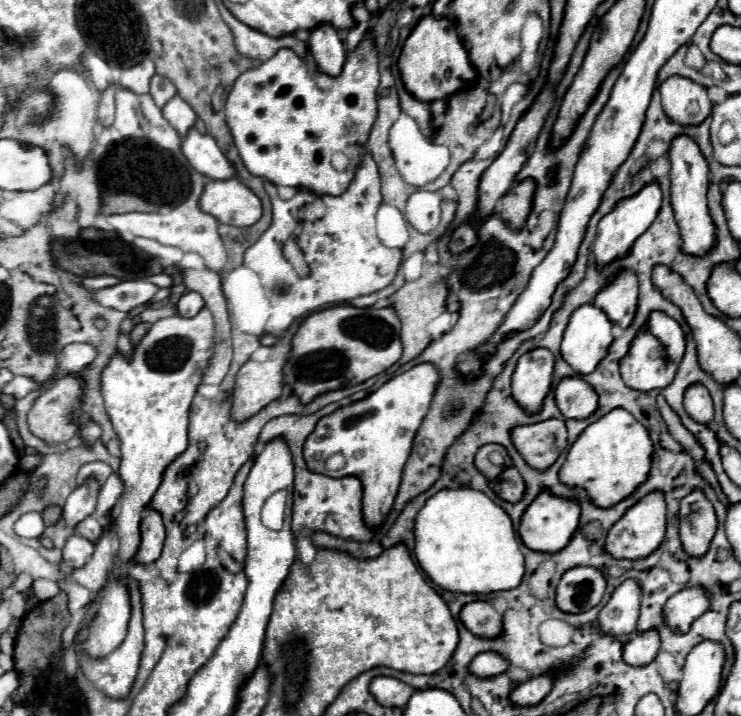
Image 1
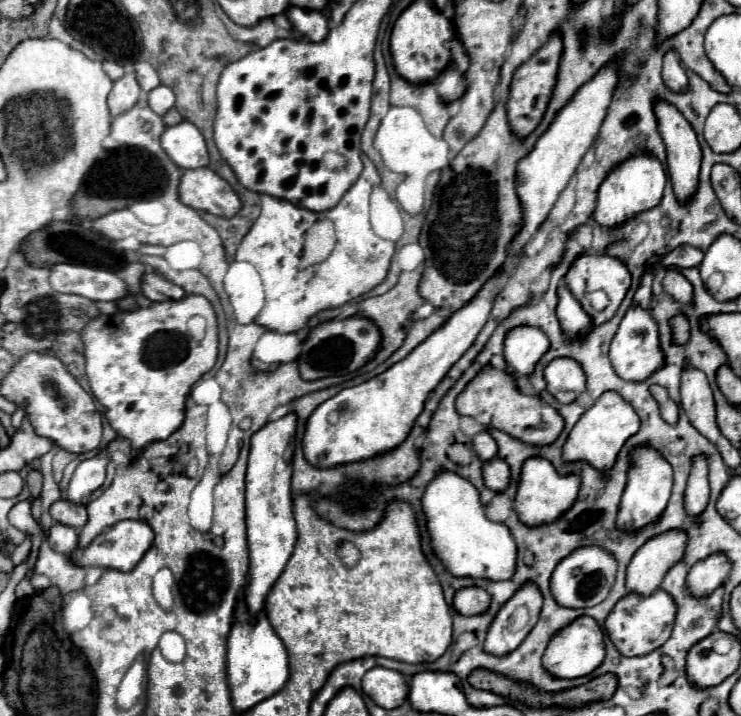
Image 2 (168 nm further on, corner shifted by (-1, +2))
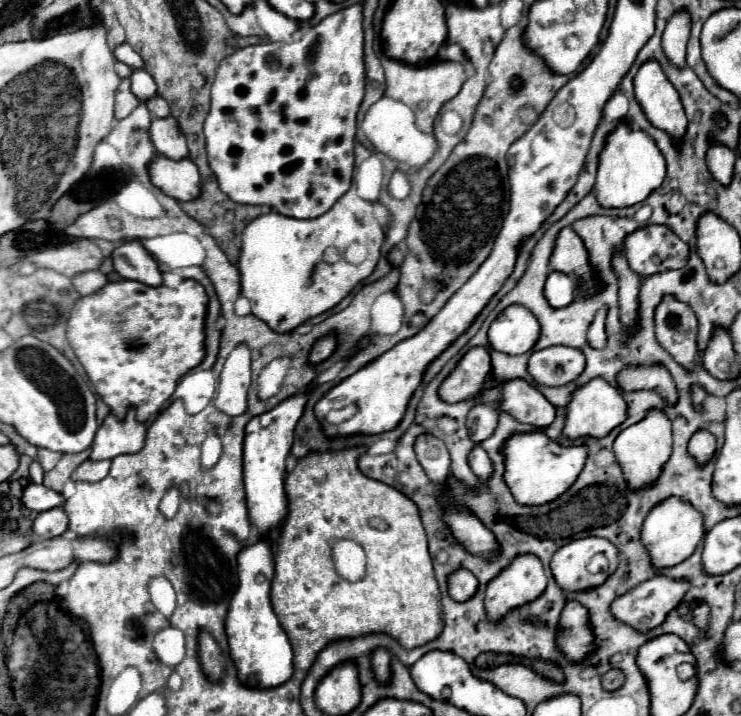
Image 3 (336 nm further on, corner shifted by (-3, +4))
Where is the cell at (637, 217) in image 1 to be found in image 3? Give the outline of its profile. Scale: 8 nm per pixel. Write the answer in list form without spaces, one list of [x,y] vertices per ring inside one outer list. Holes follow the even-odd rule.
[[[619,124],[615,132],[607,136],[607,144],[599,156],[599,170],[595,182],[595,196],[603,208],[625,208],[637,202],[643,202],[653,190],[657,190],[665,180],[665,158],[659,152],[657,144],[641,130],[633,130],[627,124]]]

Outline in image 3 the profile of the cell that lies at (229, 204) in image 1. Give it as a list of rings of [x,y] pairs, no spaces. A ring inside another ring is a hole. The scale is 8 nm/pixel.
[[[157,156],[151,162],[151,182],[179,202],[197,200],[203,190],[199,168],[189,158],[175,162],[165,156]]]

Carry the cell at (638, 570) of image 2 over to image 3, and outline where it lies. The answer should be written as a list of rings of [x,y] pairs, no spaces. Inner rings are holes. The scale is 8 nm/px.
[[[673,496],[673,498],[667,498],[663,504],[657,504],[649,512],[649,516],[643,522],[641,542],[651,556],[651,566],[661,570],[661,568],[677,566],[683,560],[687,560],[695,552],[703,534],[705,534],[703,516],[691,504],[685,504]]]

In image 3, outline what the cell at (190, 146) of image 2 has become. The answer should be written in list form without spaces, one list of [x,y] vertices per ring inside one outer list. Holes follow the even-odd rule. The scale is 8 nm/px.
[[[157,118],[151,124],[151,140],[155,144],[157,154],[167,156],[171,160],[183,160],[189,158],[189,146],[187,138],[181,132],[175,118]]]

